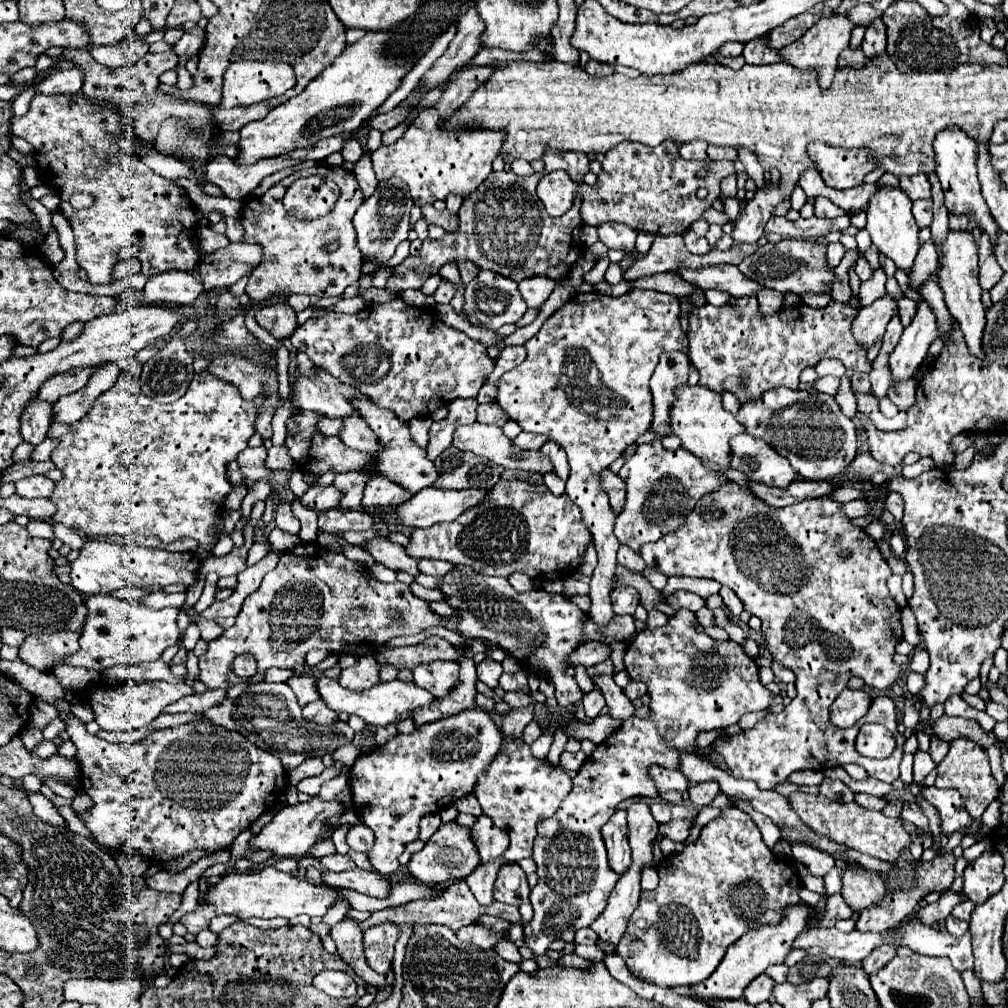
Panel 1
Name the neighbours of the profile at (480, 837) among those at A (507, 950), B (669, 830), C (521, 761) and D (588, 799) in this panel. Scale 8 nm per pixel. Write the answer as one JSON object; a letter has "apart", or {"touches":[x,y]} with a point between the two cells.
{"A":"apart","B":"apart","C":{"touches":[497,828]},"D":"apart"}

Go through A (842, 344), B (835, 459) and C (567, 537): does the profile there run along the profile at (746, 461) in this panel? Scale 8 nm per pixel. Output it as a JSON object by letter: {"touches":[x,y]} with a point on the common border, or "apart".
{"A":"apart","B":{"touches":[775,450]},"C":"apart"}

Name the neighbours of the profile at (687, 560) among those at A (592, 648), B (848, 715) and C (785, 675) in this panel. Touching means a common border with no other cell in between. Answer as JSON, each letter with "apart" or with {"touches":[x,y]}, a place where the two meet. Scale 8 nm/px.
{"A":"apart","B":{"touches":[851,725]},"C":{"touches":[786,667]}}

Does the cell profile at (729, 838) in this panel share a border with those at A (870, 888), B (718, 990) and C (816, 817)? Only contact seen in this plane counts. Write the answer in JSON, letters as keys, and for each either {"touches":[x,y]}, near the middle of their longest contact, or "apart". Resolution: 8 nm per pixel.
{"A":"apart","B":{"touches":[741,937]},"C":"apart"}

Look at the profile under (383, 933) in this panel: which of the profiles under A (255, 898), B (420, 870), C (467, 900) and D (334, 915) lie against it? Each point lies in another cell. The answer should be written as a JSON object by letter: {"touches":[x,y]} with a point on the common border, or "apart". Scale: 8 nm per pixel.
{"A":"apart","B":"apart","C":{"touches":[380,924]},"D":"apart"}

